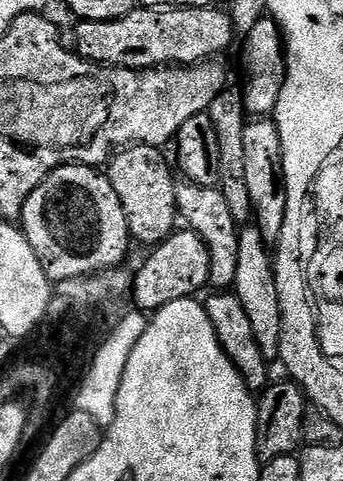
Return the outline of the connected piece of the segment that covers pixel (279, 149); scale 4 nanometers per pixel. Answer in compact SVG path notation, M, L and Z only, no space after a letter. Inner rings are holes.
M253 118L243 130L245 176L253 207L255 227L263 234L266 244L273 246L283 234L283 222L287 218L287 186L285 185L285 141L273 118Z

